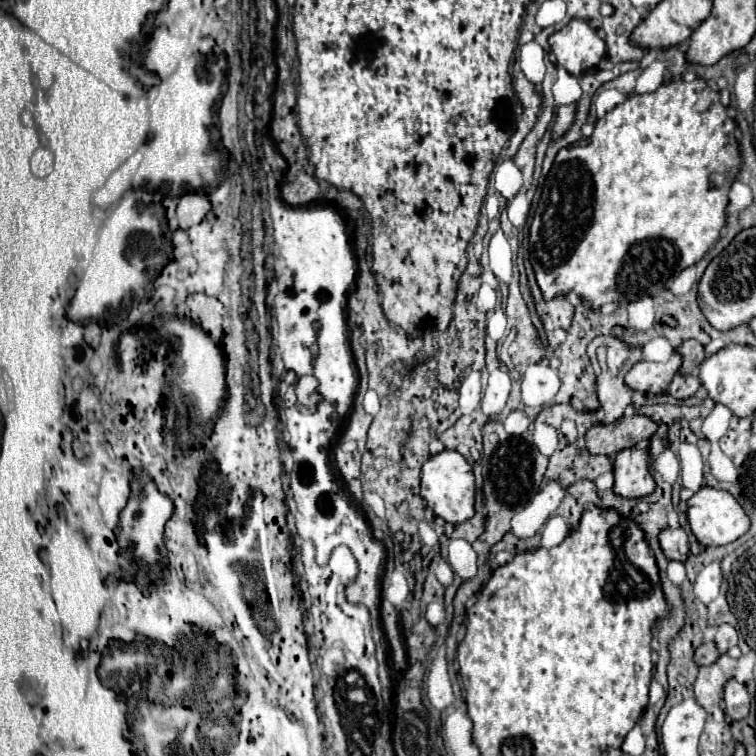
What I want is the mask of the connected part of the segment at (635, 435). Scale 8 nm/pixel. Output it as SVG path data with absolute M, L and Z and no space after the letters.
M645 415L621 417L609 425L593 425L585 435L585 447L591 455L615 455L621 449L635 447L641 441L649 441L657 431L657 425Z

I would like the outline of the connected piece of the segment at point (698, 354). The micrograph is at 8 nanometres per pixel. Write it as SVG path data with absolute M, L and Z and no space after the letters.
M693 339L685 341L677 349L677 353L683 357L683 363L681 363L681 369L679 369L679 373L683 373L683 375L695 375L699 365L701 365L701 361L705 359L703 345L699 341L693 341Z

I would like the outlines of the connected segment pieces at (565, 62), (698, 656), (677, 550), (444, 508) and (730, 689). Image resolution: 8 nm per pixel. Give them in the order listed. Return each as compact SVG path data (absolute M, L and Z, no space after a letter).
M571 19L561 31L549 35L549 47L557 65L571 75L581 75L605 57L605 41L583 19Z
M713 641L703 643L695 651L695 663L697 665L713 665L717 659L719 659L719 651L717 651L717 647L715 647Z
M679 527L679 529L663 529L663 533L659 533L659 545L665 553L667 559L675 559L675 561L685 561L687 553L689 553L689 541L687 541L687 533Z
M441 451L433 455L421 469L421 493L427 507L433 509L435 517L445 519L451 525L459 525L473 517L475 503L475 479L473 469L457 451Z
M735 679L727 681L725 685L725 713L729 721L741 721L749 713L749 693L745 685L737 683Z

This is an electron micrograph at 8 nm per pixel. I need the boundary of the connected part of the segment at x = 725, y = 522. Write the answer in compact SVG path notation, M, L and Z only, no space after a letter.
M701 487L689 501L687 501L689 509L687 509L687 521L689 527L693 531L693 535L697 537L697 541L703 547L719 547L719 545L727 545L735 539L739 539L741 535L747 533L747 529L751 527L751 521L747 517L747 513L743 511L743 507L735 501L735 497L723 489L713 489L713 487Z

